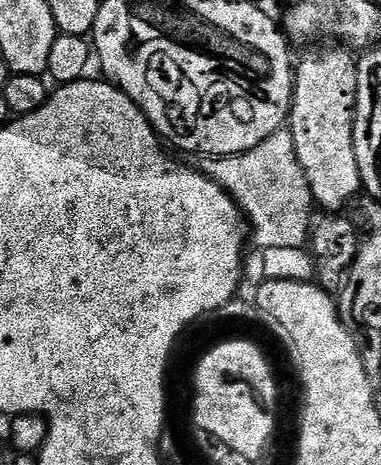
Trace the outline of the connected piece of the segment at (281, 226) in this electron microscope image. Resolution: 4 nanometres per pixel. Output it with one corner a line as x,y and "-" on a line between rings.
283,126
280,130
276,130
276,134
264,138
260,146
241,152
239,156
216,156
203,159
201,163
201,172
211,180
215,180
245,214
248,232
255,249
271,248
274,252
290,252
293,248
307,247
310,239
310,221
315,215
316,205
312,198
312,190
308,186
306,172
296,158
296,142
292,142
289,127

